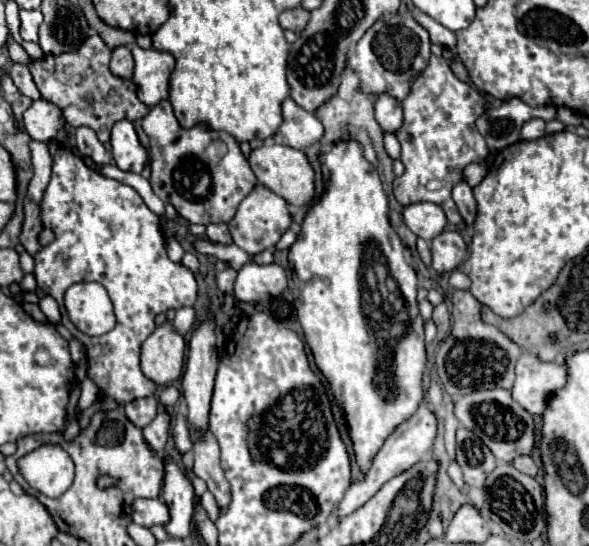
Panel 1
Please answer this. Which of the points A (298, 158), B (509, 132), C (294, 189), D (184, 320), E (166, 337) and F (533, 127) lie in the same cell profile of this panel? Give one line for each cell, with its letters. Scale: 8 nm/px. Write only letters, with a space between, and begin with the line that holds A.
A C
B
D
E
F

